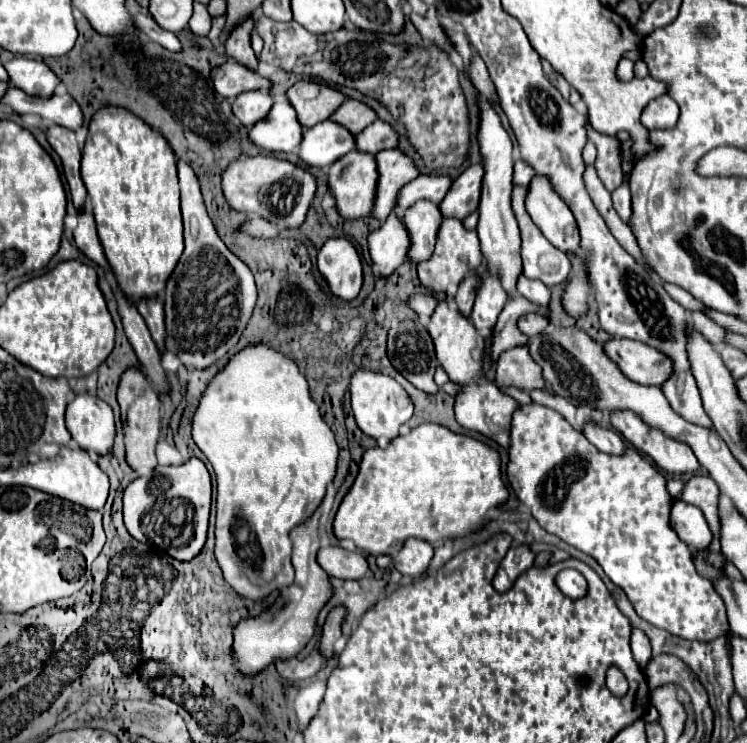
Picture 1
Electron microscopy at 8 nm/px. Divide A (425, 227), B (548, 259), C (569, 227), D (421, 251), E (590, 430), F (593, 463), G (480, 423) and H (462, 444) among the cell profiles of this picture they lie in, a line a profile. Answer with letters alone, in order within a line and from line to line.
A D
B
C
E
F
G
H

